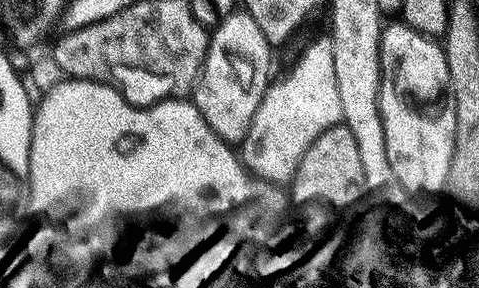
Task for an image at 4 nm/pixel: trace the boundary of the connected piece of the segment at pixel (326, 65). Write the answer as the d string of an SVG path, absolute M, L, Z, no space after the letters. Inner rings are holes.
M325 37L311 44L301 61L294 65L293 72L286 79L279 79L270 86L259 113L255 113L255 125L251 125L251 133L247 133L239 154L257 178L274 185L289 185L296 179L307 149L323 133L343 123L332 38Z

